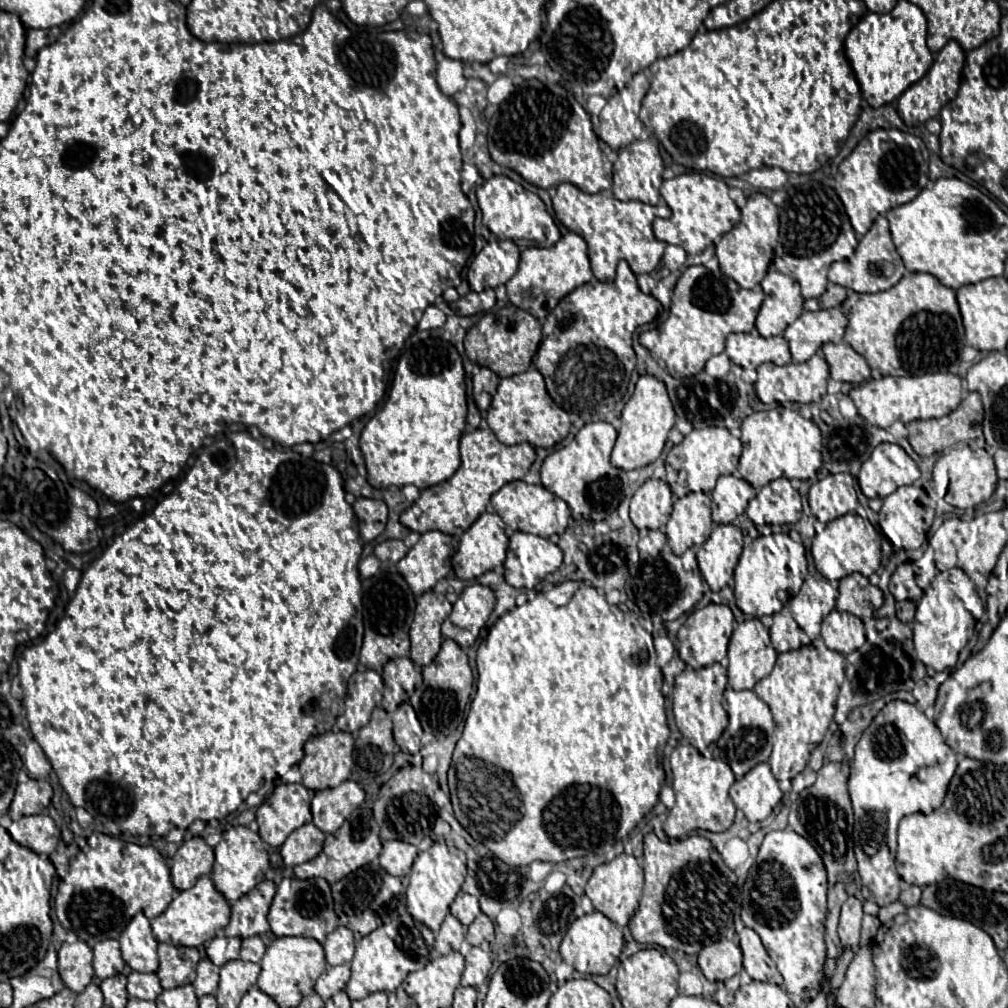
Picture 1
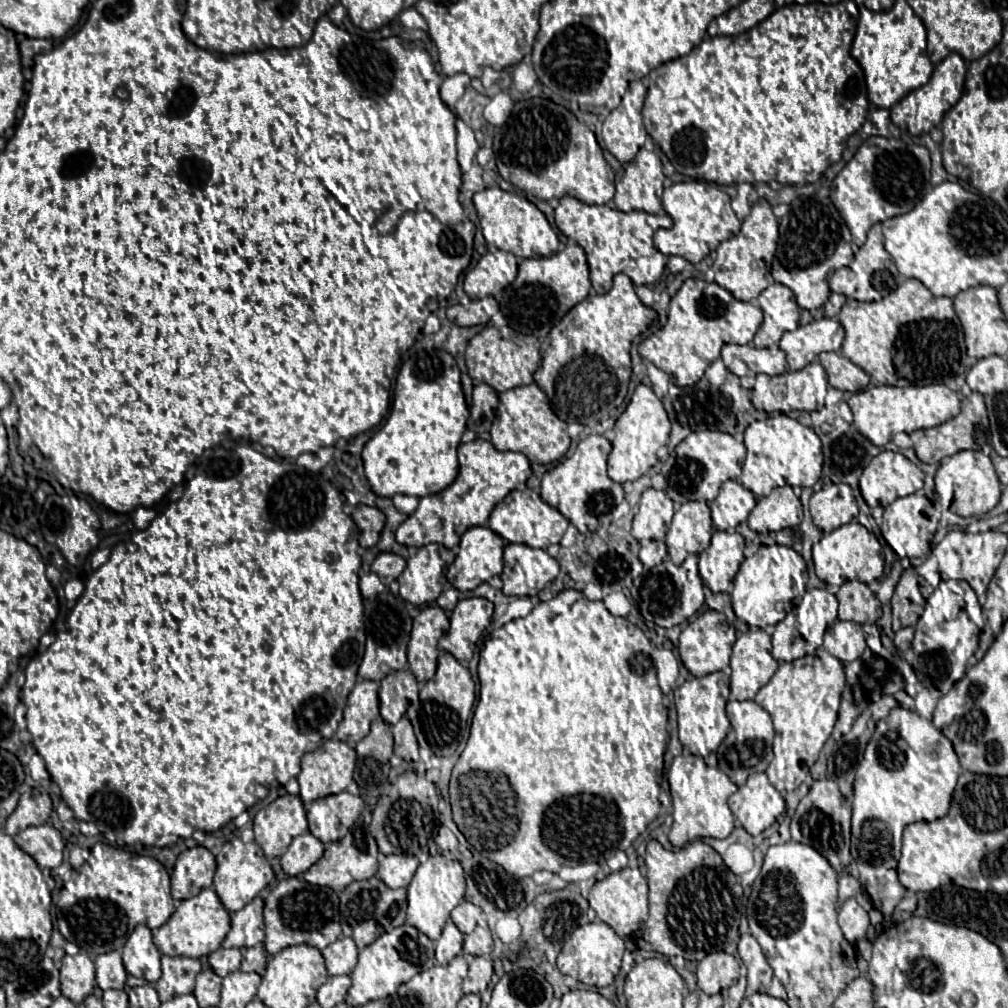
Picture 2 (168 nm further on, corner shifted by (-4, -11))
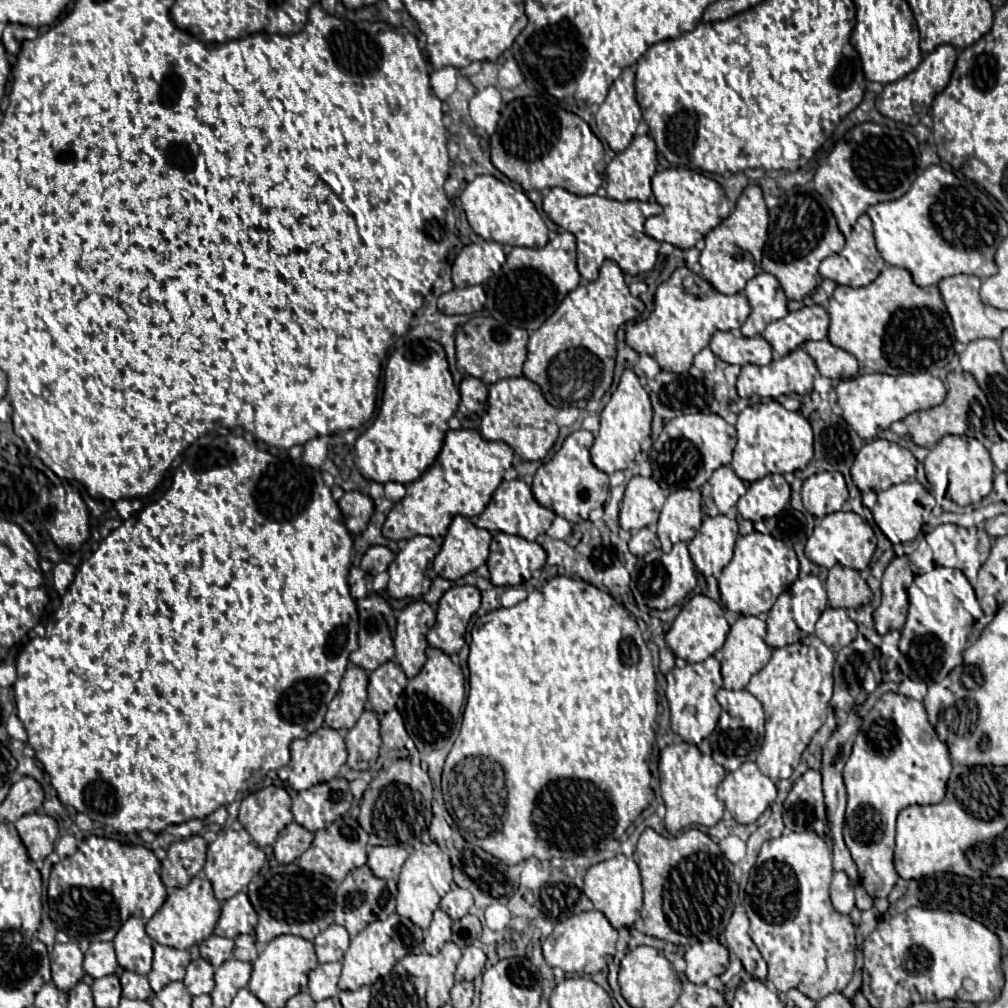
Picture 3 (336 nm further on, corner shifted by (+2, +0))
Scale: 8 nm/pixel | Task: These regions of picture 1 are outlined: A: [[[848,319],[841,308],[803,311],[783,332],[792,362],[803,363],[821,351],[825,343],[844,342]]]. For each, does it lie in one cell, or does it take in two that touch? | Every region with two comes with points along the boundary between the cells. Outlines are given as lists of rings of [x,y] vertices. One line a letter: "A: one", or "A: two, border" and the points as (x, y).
A: one

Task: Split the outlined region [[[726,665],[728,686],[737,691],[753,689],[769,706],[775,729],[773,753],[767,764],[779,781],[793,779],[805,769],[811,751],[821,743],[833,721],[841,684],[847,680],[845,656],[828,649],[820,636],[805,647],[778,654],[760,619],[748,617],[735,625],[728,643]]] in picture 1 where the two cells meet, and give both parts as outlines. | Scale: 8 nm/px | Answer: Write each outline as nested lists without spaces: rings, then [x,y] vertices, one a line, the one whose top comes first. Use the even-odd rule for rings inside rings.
[[[748,617],[746,621],[735,625],[727,649],[728,686],[732,689],[752,690],[757,681],[771,673],[777,659],[777,652],[771,643],[770,633],[760,619]]]
[[[818,636],[805,647],[777,654],[771,673],[755,683],[753,692],[767,703],[775,720],[773,753],[767,764],[779,781],[799,775],[809,761],[811,751],[821,743],[833,721],[841,684],[847,680],[846,667],[845,656],[828,649]]]

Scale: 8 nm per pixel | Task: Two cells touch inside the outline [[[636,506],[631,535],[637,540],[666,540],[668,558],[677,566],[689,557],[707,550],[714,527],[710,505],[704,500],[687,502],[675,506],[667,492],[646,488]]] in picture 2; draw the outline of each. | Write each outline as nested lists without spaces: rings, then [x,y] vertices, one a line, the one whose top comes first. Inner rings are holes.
[[[646,488],[636,506],[631,535],[637,540],[666,540],[677,506],[667,492]]]
[[[699,500],[678,505],[666,535],[668,558],[680,566],[689,555],[698,555],[707,550],[712,534],[714,534],[712,511],[708,503]]]

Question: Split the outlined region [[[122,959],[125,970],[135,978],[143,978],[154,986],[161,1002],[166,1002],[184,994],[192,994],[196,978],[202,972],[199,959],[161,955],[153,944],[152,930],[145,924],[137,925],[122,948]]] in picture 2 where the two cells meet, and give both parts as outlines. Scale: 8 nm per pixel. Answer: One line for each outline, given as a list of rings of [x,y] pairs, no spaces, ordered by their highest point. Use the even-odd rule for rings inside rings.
[[[145,924],[137,925],[122,948],[125,970],[135,978],[143,978],[153,985],[162,976],[162,955],[153,944],[152,930]]]
[[[162,955],[160,965],[162,976],[154,982],[161,1002],[184,994],[192,994],[196,978],[202,972],[199,959]]]

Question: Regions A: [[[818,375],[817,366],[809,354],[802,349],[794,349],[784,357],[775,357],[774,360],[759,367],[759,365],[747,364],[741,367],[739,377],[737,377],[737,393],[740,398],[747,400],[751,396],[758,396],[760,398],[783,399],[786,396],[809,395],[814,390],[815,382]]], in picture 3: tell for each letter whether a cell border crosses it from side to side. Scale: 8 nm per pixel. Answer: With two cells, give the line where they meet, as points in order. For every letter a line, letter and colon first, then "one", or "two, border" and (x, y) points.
A: one

